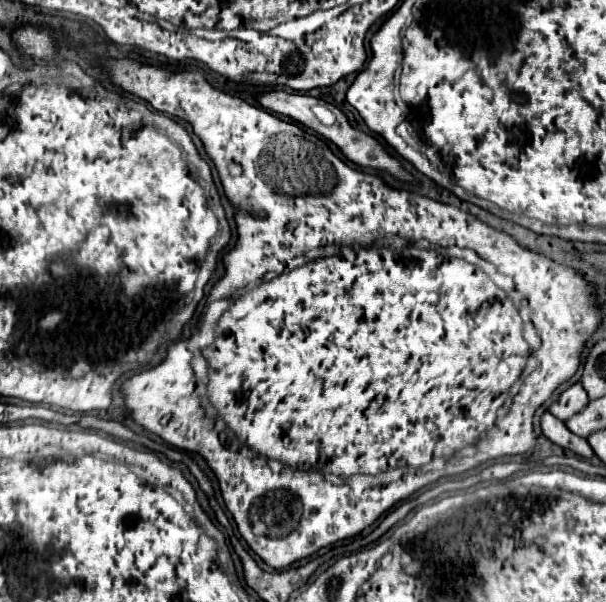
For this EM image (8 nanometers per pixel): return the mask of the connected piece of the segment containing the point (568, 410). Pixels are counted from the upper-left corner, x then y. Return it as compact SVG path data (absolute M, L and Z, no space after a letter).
M575 383L575 385L571 385L567 391L561 393L561 397L549 407L549 413L555 415L559 421L565 423L565 421L571 419L573 415L581 413L581 411L587 407L587 403L589 403L587 393L583 391L583 387L581 387L579 383Z

